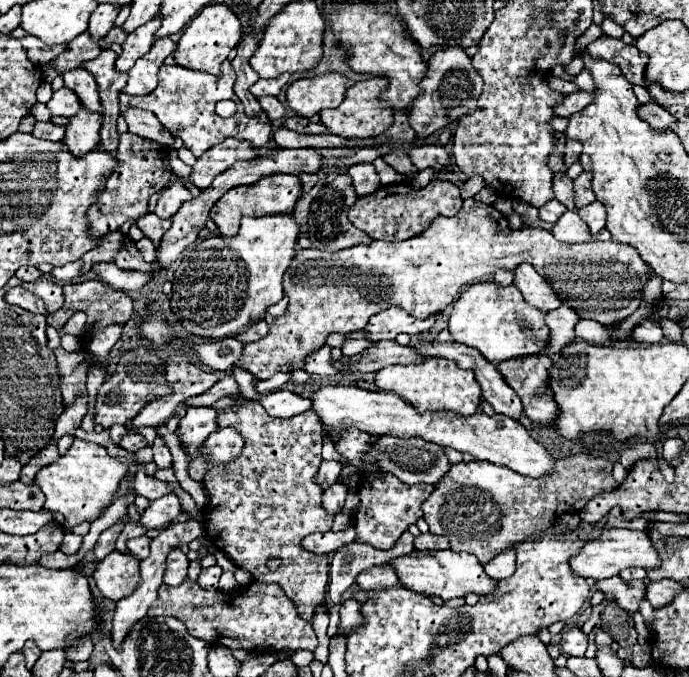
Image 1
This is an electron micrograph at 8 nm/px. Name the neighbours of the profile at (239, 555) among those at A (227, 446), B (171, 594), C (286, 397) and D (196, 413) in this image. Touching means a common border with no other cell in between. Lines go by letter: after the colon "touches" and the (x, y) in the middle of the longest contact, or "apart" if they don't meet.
A: touches (232, 460)
B: touches (286, 595)
C: touches (280, 417)
D: touches (218, 419)

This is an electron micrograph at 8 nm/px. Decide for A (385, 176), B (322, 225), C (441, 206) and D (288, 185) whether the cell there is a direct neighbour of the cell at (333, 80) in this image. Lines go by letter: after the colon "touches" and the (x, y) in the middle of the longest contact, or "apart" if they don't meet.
A: apart
B: apart
C: apart
D: apart

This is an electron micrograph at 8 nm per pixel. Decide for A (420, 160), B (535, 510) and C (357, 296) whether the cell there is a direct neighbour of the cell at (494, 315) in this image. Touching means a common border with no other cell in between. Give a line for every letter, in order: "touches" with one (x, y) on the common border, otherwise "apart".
A: apart
B: apart
C: touches (471, 285)

